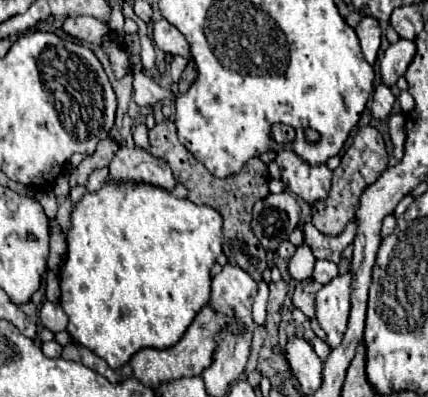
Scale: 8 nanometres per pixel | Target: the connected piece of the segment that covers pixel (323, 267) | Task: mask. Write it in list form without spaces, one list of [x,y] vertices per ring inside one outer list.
[[[317,260],[315,270],[313,270],[313,280],[321,282],[321,284],[327,284],[327,282],[331,282],[331,278],[335,278],[337,274],[339,274],[337,264],[333,264],[333,262],[329,262],[329,260]]]

